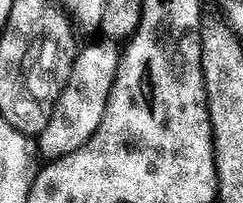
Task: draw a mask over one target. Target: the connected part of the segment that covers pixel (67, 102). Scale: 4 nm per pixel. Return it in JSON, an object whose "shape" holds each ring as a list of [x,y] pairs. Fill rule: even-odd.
{"shape":[[[96,42],[87,49],[86,47],[81,49],[76,63],[80,65],[82,73],[80,92],[64,92],[54,108],[54,111],[64,119],[64,122],[52,122],[46,133],[45,140],[47,139],[46,144],[51,159],[60,159],[88,144],[105,118],[109,98],[112,96],[113,86],[116,84],[116,76],[104,76],[104,68],[118,68],[118,58],[113,43]],[[100,52],[108,52],[108,56],[100,56]],[[100,76],[104,76],[104,80],[100,80]],[[96,80],[100,80],[100,84],[96,84]]]}

